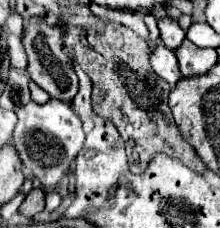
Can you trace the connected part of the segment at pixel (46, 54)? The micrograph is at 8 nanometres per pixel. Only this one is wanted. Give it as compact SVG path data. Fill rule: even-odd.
M32 16L28 24L24 26L22 34L22 46L28 56L28 74L30 78L50 94L50 98L62 100L62 102L72 102L72 98L78 92L78 76L74 72L72 58L64 50L64 26L60 20L54 24L48 24L46 16Z

